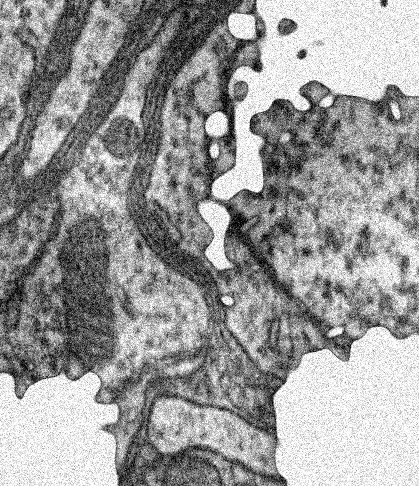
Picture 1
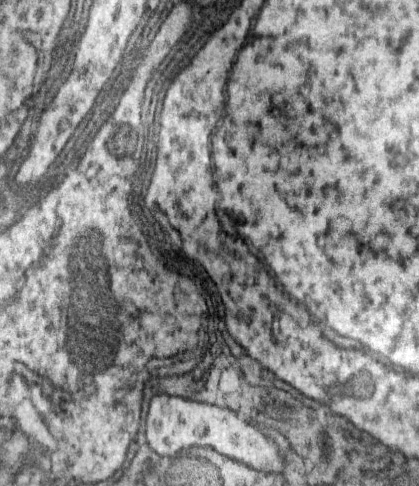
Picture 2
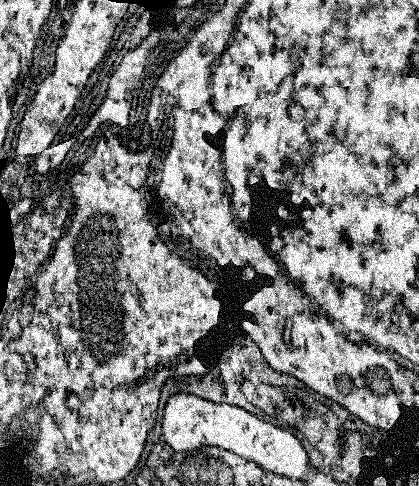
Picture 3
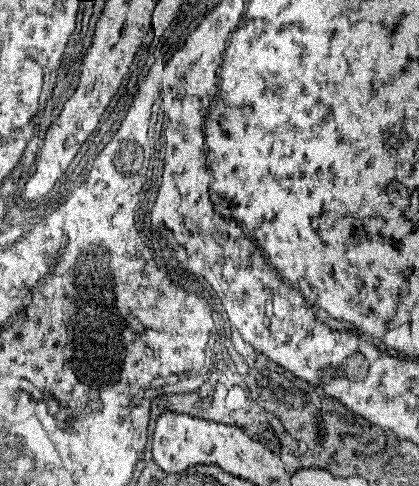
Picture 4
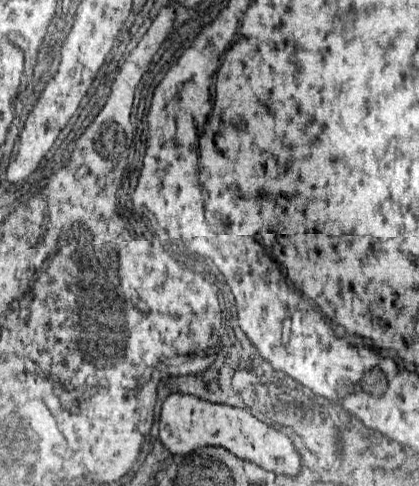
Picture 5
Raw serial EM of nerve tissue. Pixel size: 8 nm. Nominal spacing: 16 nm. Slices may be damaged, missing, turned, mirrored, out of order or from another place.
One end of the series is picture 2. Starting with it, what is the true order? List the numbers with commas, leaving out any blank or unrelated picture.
2, 4, 5, 1, 3

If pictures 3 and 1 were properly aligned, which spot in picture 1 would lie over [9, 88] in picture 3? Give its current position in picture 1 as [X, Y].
[23, 85]

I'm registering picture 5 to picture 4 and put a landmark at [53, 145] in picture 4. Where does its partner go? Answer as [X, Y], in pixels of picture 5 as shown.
[35, 129]

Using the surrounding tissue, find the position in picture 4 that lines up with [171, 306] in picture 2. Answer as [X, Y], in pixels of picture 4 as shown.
[177, 323]

